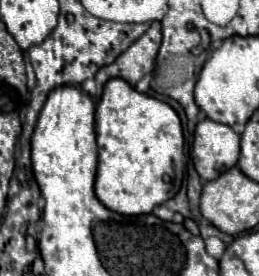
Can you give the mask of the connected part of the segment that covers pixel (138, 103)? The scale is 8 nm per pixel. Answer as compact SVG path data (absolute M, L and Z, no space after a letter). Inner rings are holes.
M110 78L104 86L96 108L96 138L98 138L98 174L96 196L112 212L138 216L150 214L154 206L164 204L180 190L184 178L184 134L178 114L162 100L138 92L122 78Z

